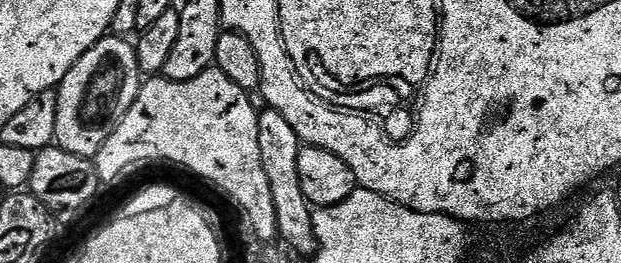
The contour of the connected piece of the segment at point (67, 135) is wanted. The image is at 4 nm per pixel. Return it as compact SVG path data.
M116 33L105 35L89 51L82 53L82 57L78 57L74 69L66 73L56 91L58 125L55 146L83 159L95 160L110 133L114 133L122 117L126 117L130 105L134 105L141 86L142 76L135 46L119 39Z

